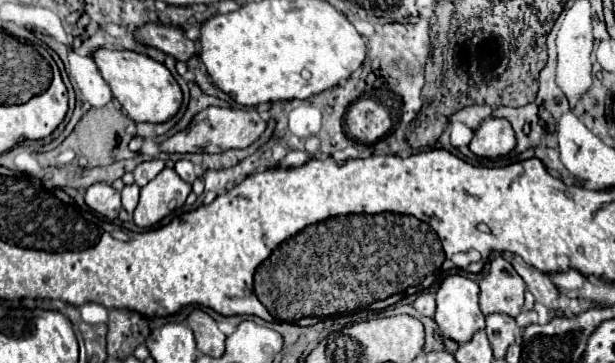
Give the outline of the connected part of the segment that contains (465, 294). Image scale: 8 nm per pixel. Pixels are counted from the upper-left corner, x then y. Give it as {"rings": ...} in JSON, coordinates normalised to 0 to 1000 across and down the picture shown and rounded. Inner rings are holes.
{"rings":[[[728,758],[709,802],[709,862],[719,923],[741,945],[767,934],[771,912],[787,906],[787,868],[777,846],[777,785],[754,758]]]}

